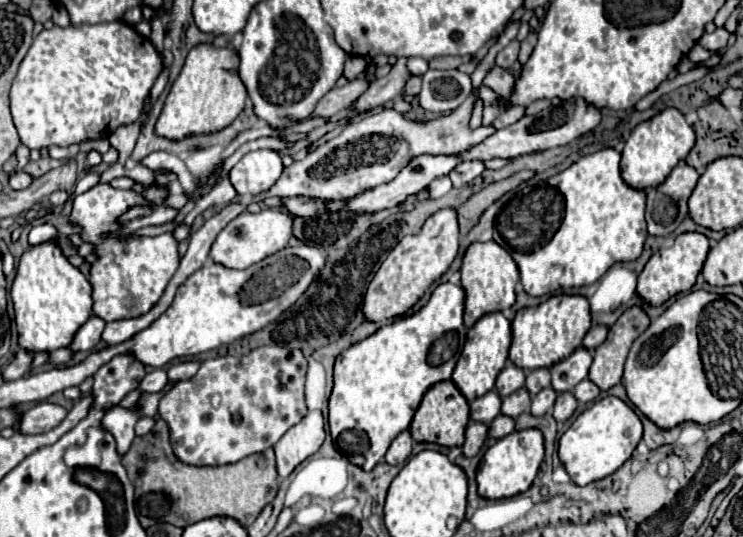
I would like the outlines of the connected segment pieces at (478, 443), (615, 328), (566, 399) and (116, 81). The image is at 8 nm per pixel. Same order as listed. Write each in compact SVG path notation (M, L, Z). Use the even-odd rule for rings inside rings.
M470 421L466 427L466 441L462 445L462 453L466 457L474 457L480 453L484 441L488 437L488 425L478 423L478 421Z
M640 305L626 309L618 321L610 327L608 339L594 351L594 363L590 367L590 381L594 381L600 389L610 389L622 381L626 355L634 343L634 339L646 331L650 325L650 317Z
M558 393L556 405L554 405L554 419L556 421L566 421L578 407L578 399L574 399L574 393Z
M124 21L68 27L54 25L44 29L38 37L34 37L34 43L22 59L10 89L10 109L18 135L28 149L44 149L50 145L68 147L88 139L106 139L120 125L138 121L144 101L162 69L162 55L154 49L152 41L142 37Z

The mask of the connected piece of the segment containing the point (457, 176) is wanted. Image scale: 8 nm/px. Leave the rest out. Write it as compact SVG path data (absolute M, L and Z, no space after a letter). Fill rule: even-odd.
M466 161L466 163L460 163L456 165L452 171L450 171L450 179L456 187L460 185L466 185L470 183L472 179L476 179L480 173L484 171L484 163L482 161Z

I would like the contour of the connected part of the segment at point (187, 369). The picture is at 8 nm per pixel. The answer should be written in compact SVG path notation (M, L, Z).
M184 361L184 363L176 363L168 369L168 379L170 381L184 381L196 375L200 367L200 361Z

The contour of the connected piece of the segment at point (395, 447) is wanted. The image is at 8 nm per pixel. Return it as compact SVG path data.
M402 431L390 445L390 449L386 453L386 461L390 465L402 465L402 463L406 463L410 453L412 453L412 435L410 435L410 431Z

